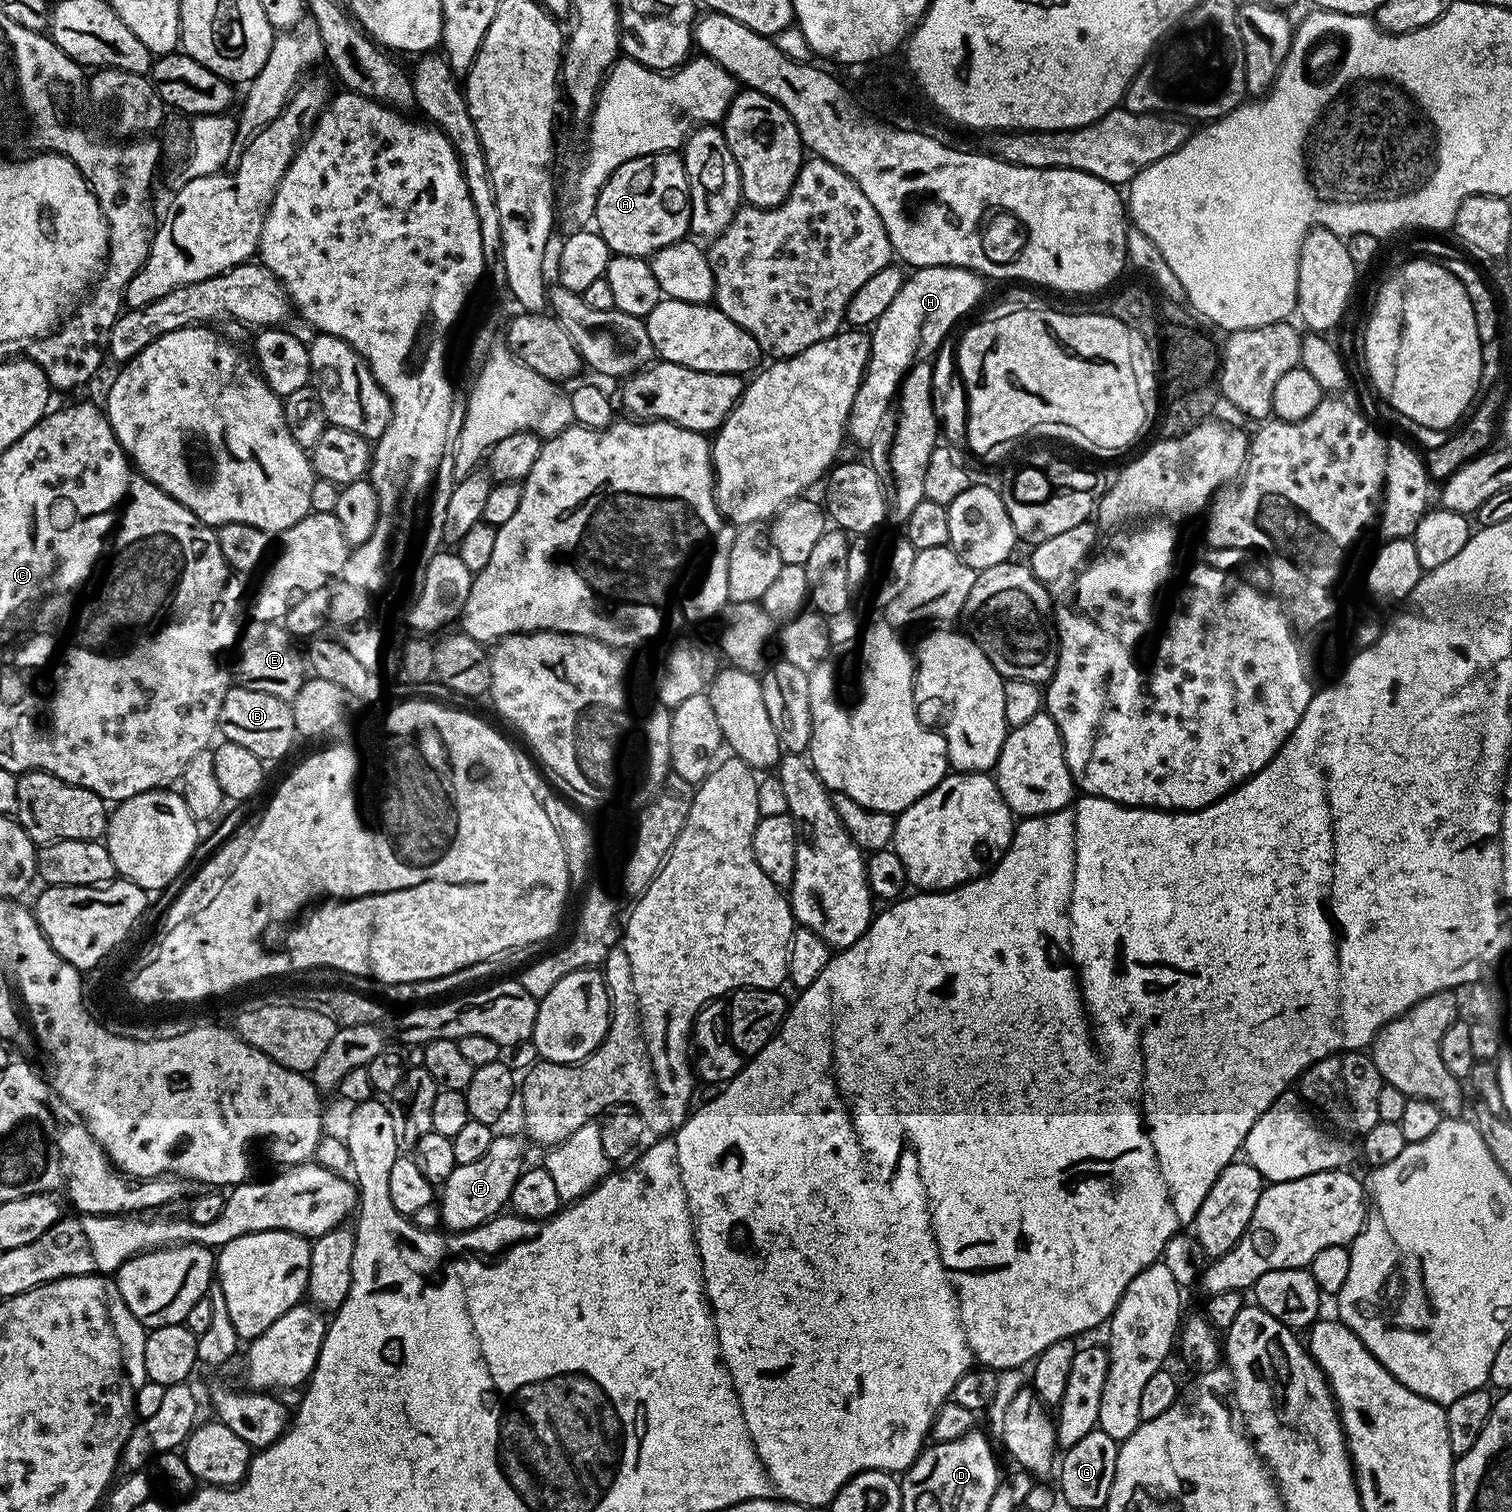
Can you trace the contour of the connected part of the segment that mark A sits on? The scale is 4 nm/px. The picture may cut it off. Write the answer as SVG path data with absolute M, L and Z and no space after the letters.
M675 151L656 152L652 156L639 156L614 170L614 174L602 186L596 199L594 224L600 237L608 243L609 253L617 256L642 256L650 258L662 246L685 239L689 235L692 203L688 193L688 175L683 159Z

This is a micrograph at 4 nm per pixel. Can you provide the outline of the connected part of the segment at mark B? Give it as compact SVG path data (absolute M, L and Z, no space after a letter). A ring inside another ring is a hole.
M247 686L233 687L224 699L224 710L222 713L222 736L229 744L246 746L250 754L254 754L258 759L265 762L280 760L298 741L296 730L296 715L292 713L292 704L289 701L278 698L274 694L262 694L262 690L250 690Z

